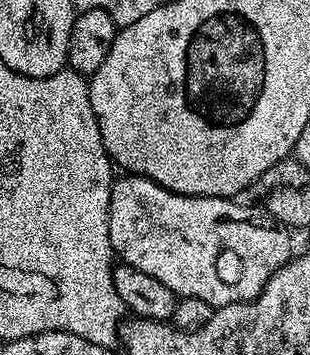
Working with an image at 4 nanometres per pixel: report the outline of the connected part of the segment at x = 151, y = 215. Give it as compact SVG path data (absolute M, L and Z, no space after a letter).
M122 174L113 180L109 202L113 254L120 262L147 273L147 277L163 281L163 285L180 298L199 297L199 301L207 301L215 309L232 303L245 303L255 298L269 278L289 262L294 254L289 244L290 232L277 225L264 227L245 219L221 219L221 207L222 200L212 195L180 195L142 175Z

